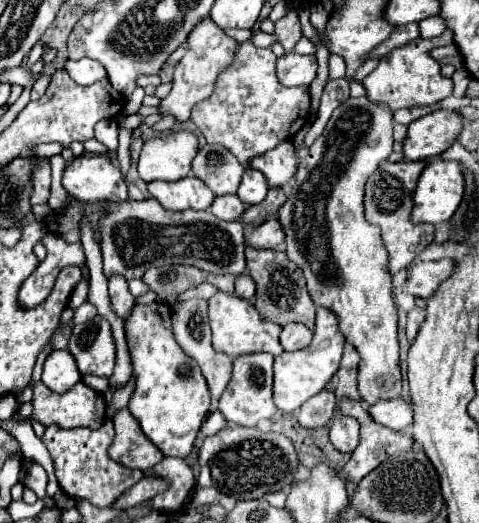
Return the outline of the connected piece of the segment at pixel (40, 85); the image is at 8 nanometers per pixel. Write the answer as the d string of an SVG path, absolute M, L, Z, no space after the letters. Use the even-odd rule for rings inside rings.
M41 75L41 77L33 83L33 89L31 89L31 99L33 99L33 101L39 99L39 97L43 97L43 93L45 93L47 87L49 87L49 81L51 81L49 75Z

